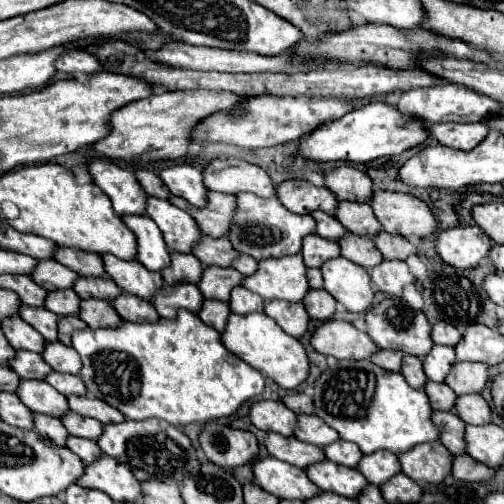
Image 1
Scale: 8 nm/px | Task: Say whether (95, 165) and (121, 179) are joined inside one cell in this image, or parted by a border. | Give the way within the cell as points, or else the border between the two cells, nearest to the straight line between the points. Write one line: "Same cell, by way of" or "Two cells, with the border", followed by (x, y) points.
Same cell, by way of (113, 170)

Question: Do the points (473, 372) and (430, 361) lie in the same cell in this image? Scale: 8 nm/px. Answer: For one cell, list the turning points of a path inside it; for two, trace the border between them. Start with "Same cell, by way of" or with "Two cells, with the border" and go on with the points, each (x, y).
Two cells, with the border (446, 382), (447, 375), (450, 373), (450, 370), (452, 370), (454, 364), (457, 363), (457, 361)

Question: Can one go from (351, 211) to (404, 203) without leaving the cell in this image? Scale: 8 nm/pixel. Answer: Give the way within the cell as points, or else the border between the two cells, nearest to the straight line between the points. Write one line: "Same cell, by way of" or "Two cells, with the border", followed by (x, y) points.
Two cells, with the border (371, 203), (371, 209), (374, 209), (375, 217), (379, 220), (379, 225), (381, 225), (383, 231)

